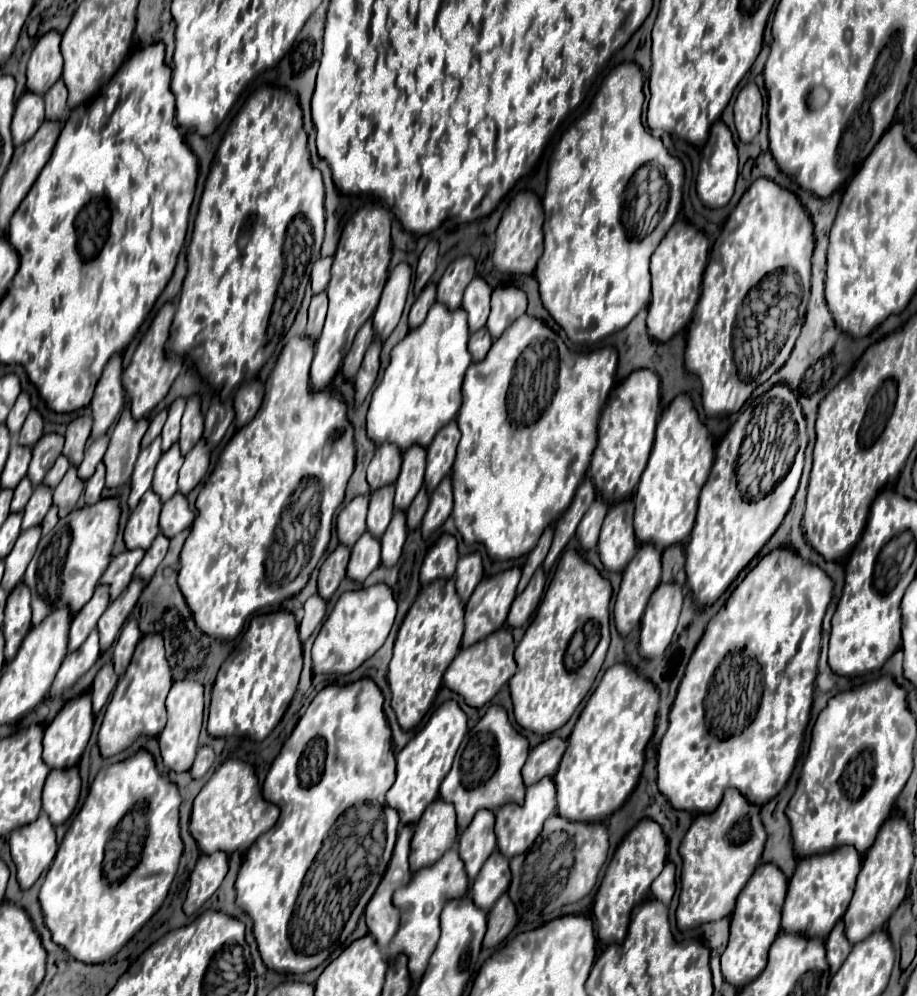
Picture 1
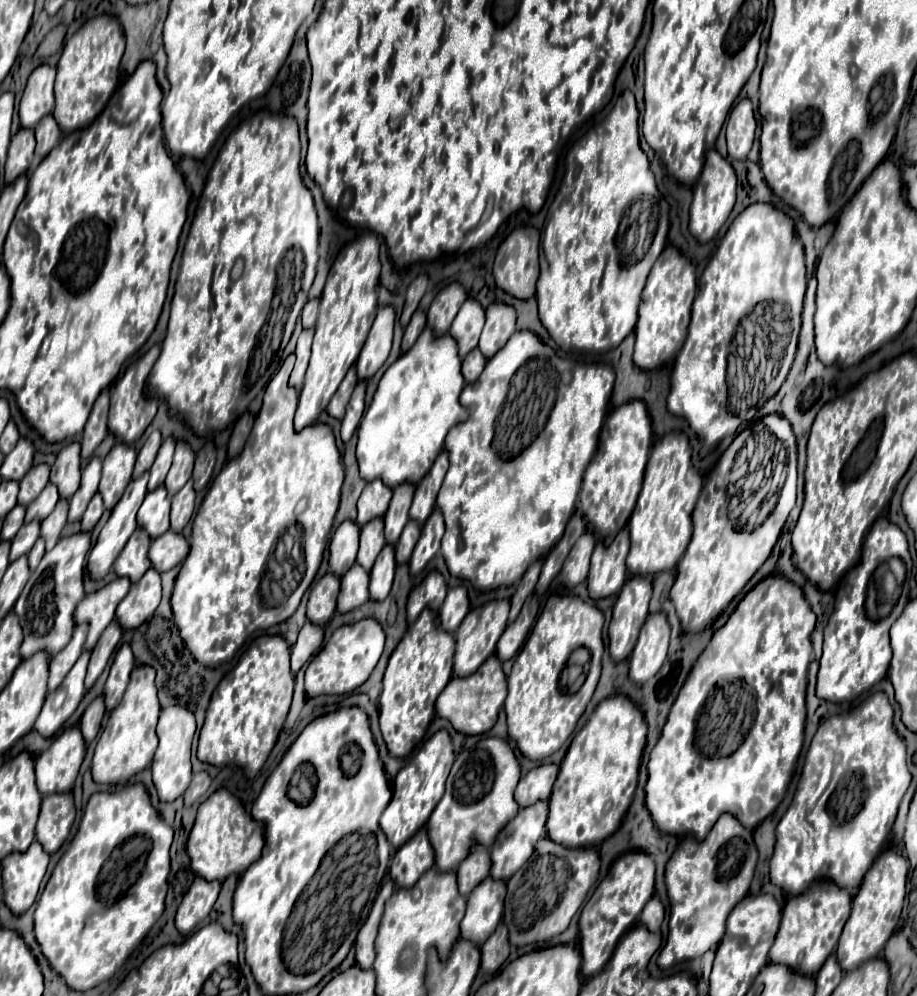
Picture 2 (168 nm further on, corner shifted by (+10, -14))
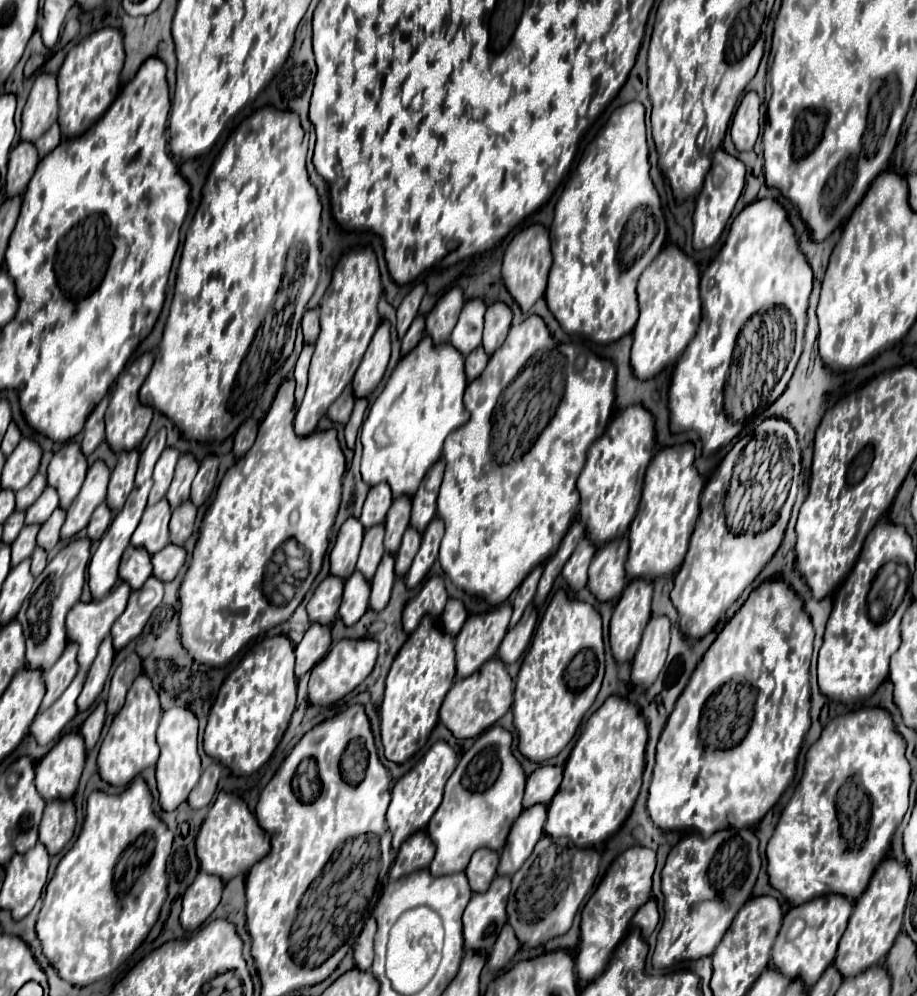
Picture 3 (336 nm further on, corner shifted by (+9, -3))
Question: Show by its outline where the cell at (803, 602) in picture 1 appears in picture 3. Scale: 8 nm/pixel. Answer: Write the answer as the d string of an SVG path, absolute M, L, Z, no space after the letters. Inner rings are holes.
M780 579L760 583L750 593L746 603L736 611L736 615L724 625L716 641L704 653L696 671L692 673L686 689L678 697L656 747L656 765L648 793L648 813L660 829L674 831L694 827L702 837L710 837L710 833L726 827L752 827L760 823L760 819L774 807L774 803L794 779L800 745L810 729L808 671L812 659L812 641L814 629L810 617L804 611L802 599L788 583ZM774 687L788 687L792 691L782 689L782 695L776 695ZM788 703L792 713L786 719L780 717L780 711L782 705Z

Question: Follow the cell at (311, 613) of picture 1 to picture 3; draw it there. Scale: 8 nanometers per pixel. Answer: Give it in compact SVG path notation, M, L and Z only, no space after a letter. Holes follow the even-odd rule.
M312 623L304 633L302 641L296 645L296 677L308 673L330 649L330 627Z

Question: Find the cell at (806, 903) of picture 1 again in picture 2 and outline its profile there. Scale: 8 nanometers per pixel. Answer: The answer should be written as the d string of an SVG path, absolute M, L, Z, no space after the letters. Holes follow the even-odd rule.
M819 882L805 894L791 898L783 910L781 928L769 952L769 960L773 964L789 966L803 976L815 976L837 946L841 930L849 918L849 910L851 894L833 882Z

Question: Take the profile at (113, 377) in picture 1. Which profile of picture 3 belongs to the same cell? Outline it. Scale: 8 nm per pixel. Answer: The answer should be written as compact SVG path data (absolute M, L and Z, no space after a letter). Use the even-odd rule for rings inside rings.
M108 395L96 405L96 409L90 413L86 425L84 425L84 435L82 435L82 453L90 455L102 441L104 441L104 413L108 407Z

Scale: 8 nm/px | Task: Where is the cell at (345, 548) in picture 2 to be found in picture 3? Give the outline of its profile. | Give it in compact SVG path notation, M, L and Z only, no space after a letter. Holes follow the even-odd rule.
M348 517L336 537L334 549L330 551L330 573L342 579L348 579L356 569L356 559L360 551L360 543L364 537L364 527L356 517Z

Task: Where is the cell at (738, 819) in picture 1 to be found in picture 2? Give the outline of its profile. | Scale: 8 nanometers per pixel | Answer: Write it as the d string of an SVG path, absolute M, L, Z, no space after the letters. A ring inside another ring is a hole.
M723 814L703 842L685 838L677 846L665 870L671 914L667 944L657 958L657 966L661 970L683 960L699 958L721 942L729 912L749 892L755 864L757 848L753 832L743 828L731 814Z

